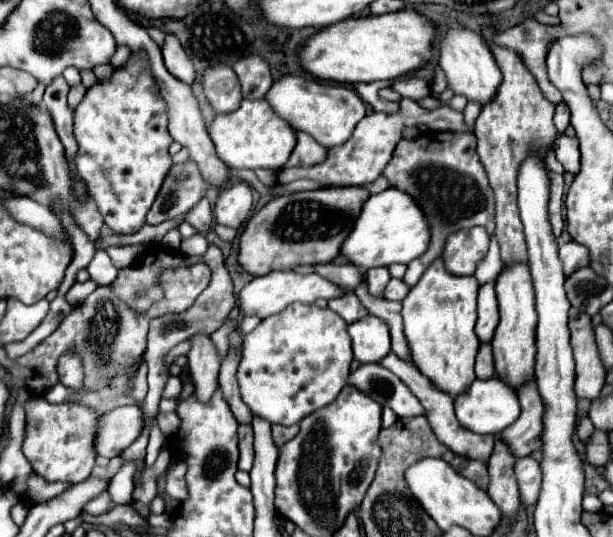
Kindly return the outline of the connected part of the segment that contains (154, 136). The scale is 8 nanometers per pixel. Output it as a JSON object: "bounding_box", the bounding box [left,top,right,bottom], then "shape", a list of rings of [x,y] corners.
{"bounding_box":[74,52,172,234],"shape":[[[132,52],[126,64],[116,68],[110,78],[98,80],[88,88],[86,96],[74,110],[74,136],[78,142],[76,152],[76,172],[84,180],[90,198],[96,202],[98,212],[104,222],[118,234],[136,234],[144,222],[146,214],[166,178],[166,172],[172,166],[168,148],[172,136],[168,134],[168,108],[162,100],[156,80],[152,76],[146,52]]]}

